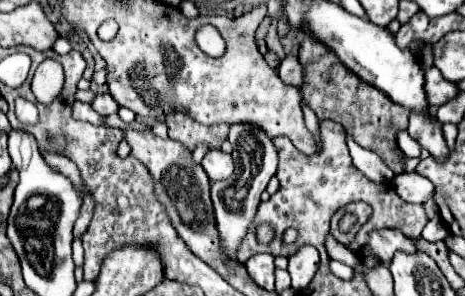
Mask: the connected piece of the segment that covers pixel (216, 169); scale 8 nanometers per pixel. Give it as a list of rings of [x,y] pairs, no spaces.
[[[208,151],[200,163],[210,181],[222,181],[232,175],[232,157],[224,151]]]

